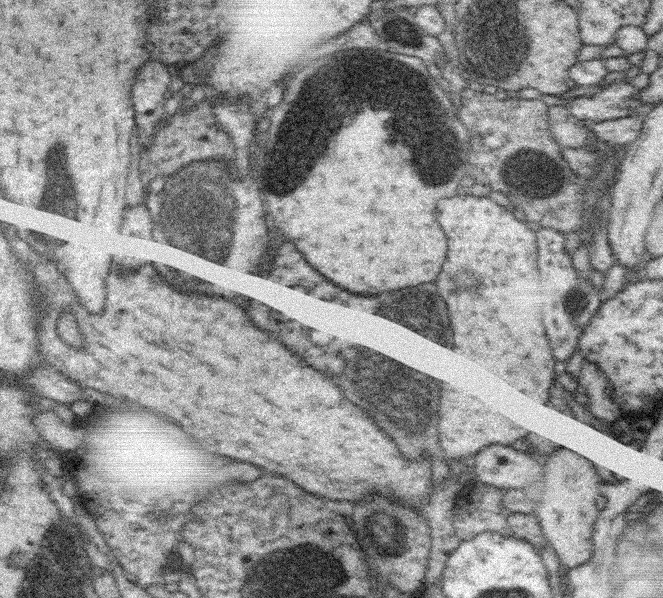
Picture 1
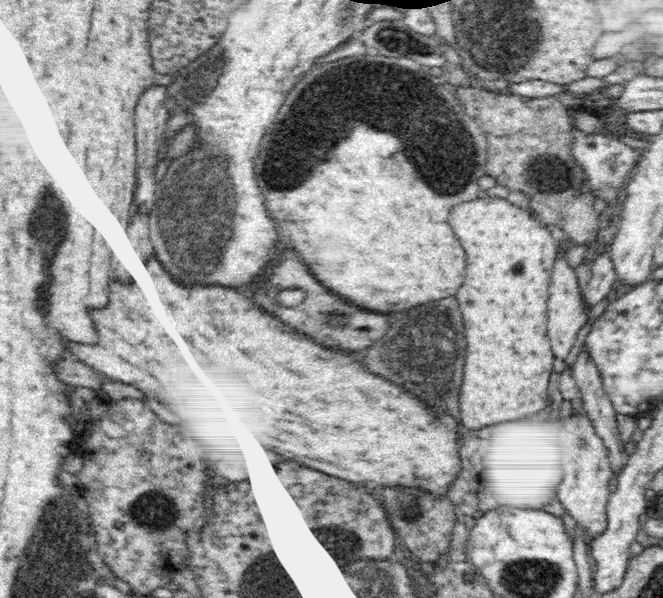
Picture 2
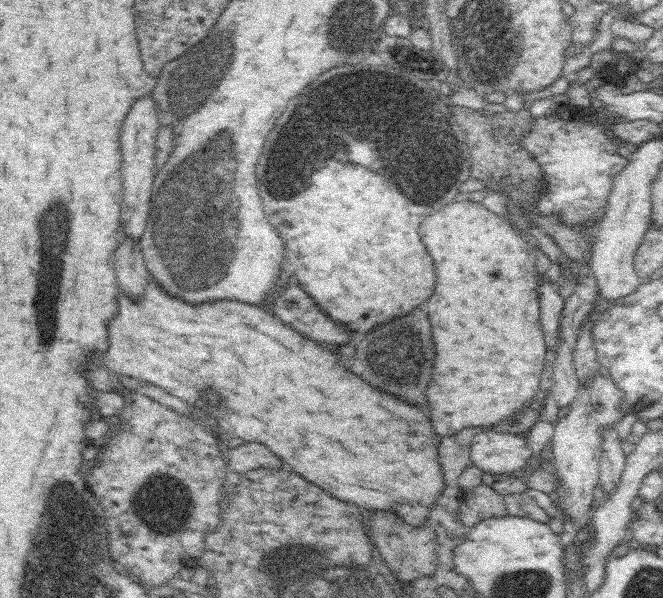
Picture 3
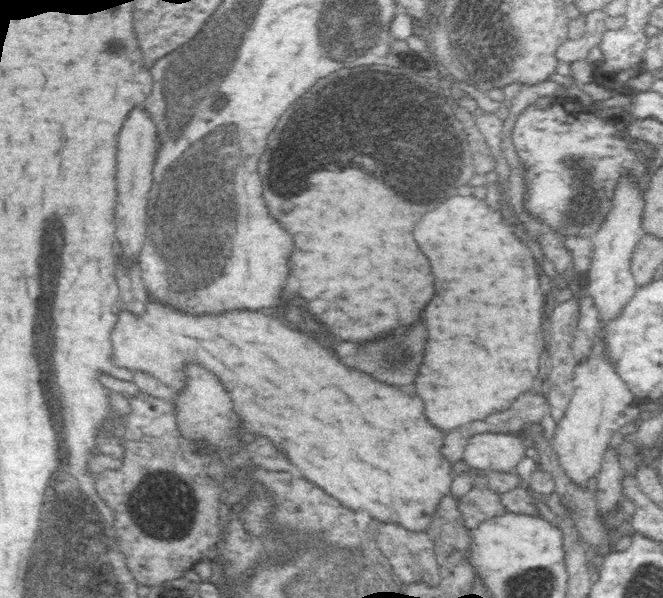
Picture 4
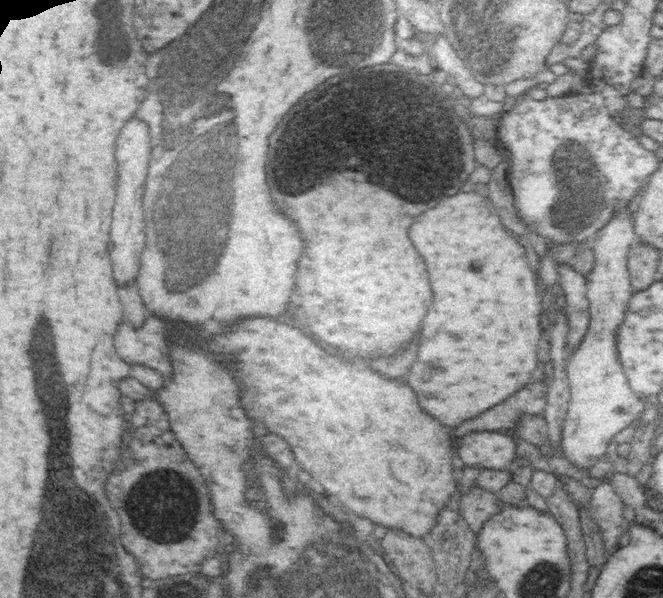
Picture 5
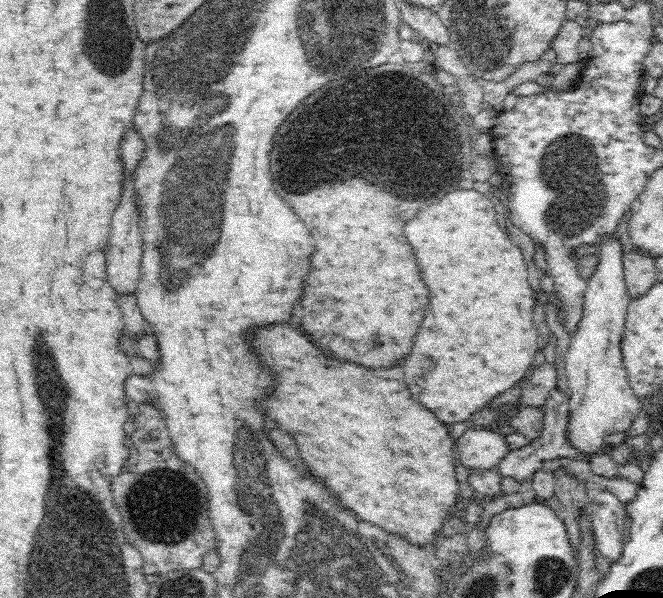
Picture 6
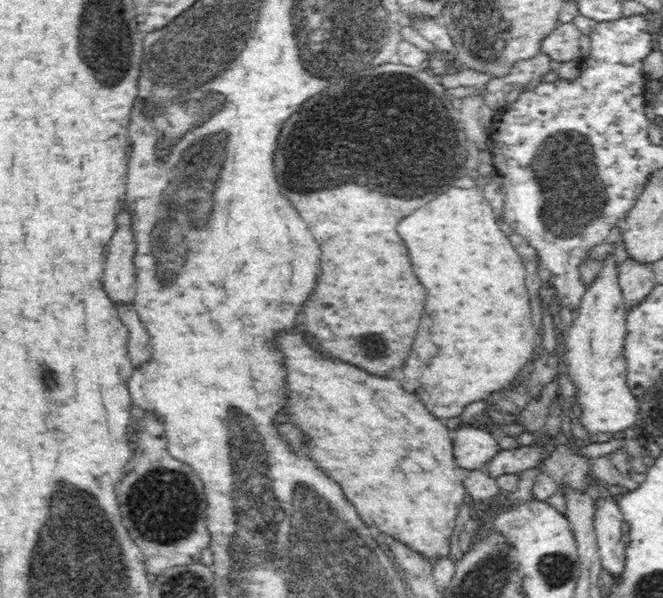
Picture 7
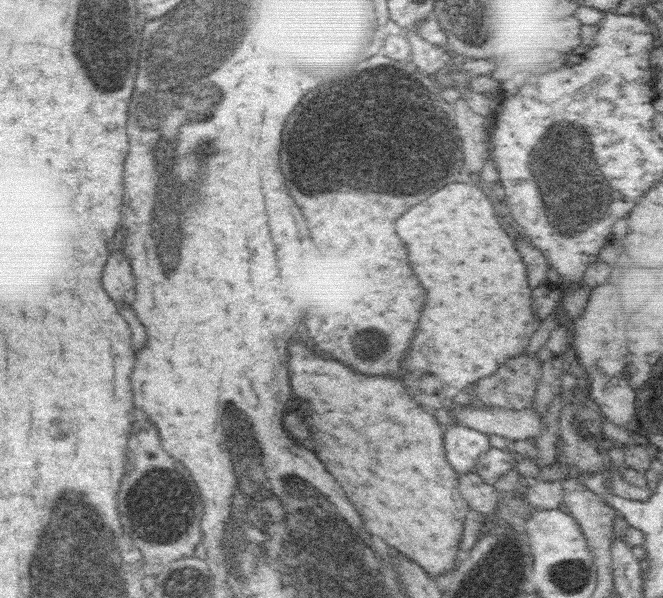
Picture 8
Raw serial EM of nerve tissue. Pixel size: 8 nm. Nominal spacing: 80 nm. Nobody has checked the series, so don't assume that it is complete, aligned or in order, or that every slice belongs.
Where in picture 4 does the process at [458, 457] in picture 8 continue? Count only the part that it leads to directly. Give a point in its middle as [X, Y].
[498, 452]

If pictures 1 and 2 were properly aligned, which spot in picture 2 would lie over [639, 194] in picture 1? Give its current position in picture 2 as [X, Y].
[659, 193]

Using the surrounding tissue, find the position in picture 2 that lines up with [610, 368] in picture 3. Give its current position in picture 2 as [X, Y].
[608, 366]

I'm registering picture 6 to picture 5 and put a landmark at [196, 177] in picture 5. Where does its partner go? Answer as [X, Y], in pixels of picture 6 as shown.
[196, 177]

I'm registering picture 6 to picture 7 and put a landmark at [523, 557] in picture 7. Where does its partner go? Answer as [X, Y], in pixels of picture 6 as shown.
[523, 557]

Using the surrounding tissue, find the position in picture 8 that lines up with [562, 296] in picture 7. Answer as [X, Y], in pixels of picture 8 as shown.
[566, 292]

